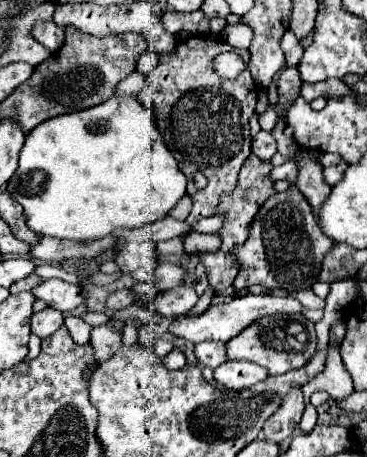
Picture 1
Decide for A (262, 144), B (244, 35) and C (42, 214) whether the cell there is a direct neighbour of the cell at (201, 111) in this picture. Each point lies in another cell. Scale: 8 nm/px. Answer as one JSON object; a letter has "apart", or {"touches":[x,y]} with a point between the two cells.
{"A":{"touches":[250,145]},"B":{"touches":[232,45]},"C":{"touches":[172,155]}}

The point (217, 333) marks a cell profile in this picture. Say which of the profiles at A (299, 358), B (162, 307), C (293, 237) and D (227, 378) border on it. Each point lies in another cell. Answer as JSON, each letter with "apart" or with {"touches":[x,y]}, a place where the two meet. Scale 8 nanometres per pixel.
{"A":{"touches":[262,318]},"B":{"touches":[179,315]},"C":{"touches":[279,295]},"D":"apart"}

